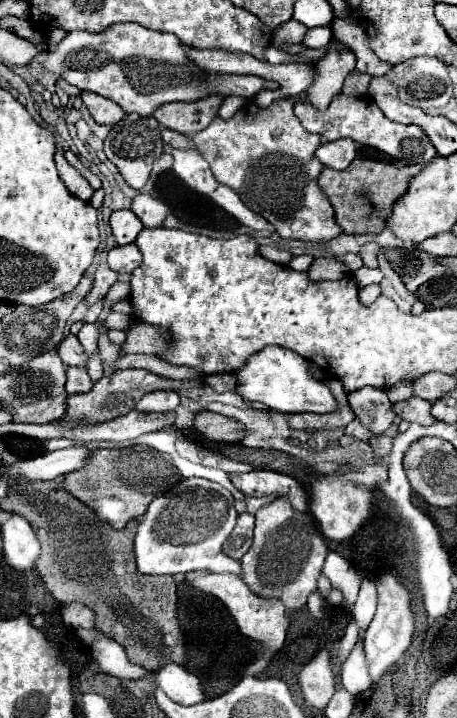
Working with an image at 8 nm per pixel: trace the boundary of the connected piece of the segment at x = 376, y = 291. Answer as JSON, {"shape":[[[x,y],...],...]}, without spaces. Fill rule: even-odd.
{"shape":[[[370,284],[370,286],[360,288],[360,300],[364,302],[364,306],[372,304],[378,296],[380,296],[380,286],[378,284]]]}

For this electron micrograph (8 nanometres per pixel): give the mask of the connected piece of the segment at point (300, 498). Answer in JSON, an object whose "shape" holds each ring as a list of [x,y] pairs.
{"shape":[[[252,470],[246,474],[232,474],[232,484],[244,492],[244,496],[286,496],[290,498],[290,506],[298,512],[306,512],[306,490],[294,478],[274,472],[274,470]]]}

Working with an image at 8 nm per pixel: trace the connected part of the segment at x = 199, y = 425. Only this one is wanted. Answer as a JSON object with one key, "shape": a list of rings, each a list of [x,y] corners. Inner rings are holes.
{"shape":[[[198,412],[194,416],[194,428],[212,442],[238,442],[242,440],[242,434],[246,434],[246,430],[232,418],[228,420],[210,412]]]}

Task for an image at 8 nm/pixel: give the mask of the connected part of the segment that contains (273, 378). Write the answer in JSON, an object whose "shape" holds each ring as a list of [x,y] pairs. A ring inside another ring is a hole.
{"shape":[[[270,346],[252,356],[248,356],[246,364],[236,372],[238,376],[238,394],[248,402],[262,402],[270,410],[282,414],[296,414],[296,412],[316,412],[328,414],[338,410],[338,402],[332,396],[326,382],[316,380],[310,374],[310,364],[302,356],[294,354],[292,350]]]}

